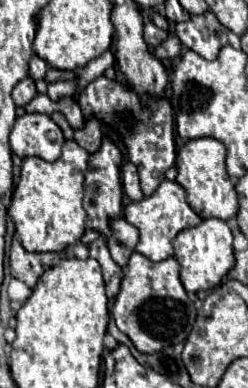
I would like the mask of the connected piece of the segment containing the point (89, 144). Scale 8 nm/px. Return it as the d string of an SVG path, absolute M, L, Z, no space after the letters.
M85 120L83 130L75 130L75 142L87 152L95 154L101 148L101 124L97 120Z

